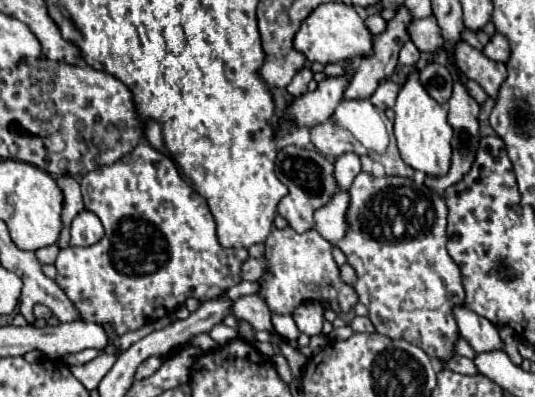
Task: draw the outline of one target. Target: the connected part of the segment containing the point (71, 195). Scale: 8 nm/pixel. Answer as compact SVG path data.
M62 175L62 177L58 177L58 179L56 179L56 185L58 185L58 189L62 191L63 195L63 229L58 240L58 247L60 247L60 249L64 249L64 247L69 246L70 224L72 219L78 211L83 211L85 207L81 187L76 179L70 177L70 175Z

